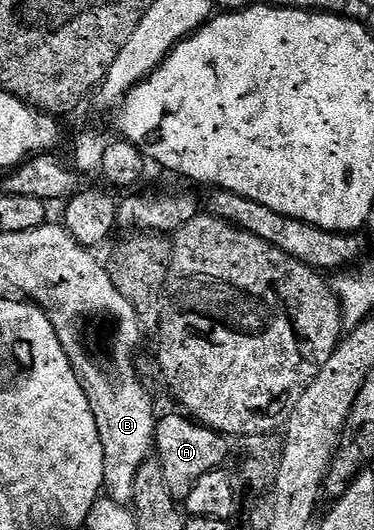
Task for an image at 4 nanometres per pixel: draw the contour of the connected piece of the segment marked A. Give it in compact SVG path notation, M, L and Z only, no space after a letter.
M184 414L160 416L155 426L154 448L162 465L162 475L169 493L176 501L187 498L197 479L220 468L227 457L228 441L214 429L191 420Z

